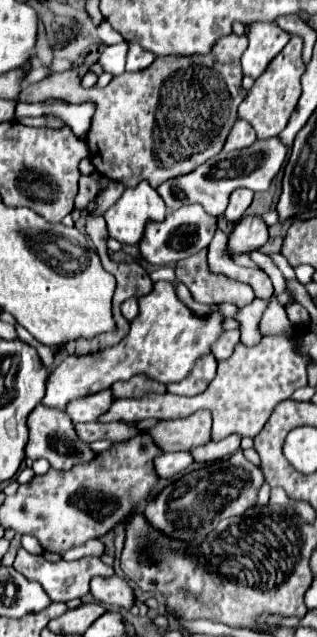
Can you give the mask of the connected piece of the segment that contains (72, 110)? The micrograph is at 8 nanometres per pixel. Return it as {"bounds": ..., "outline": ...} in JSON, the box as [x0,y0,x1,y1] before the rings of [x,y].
{"bounds":[16,101,94,139],"outline":[[[94,101],[90,103],[80,103],[80,105],[46,105],[46,103],[36,103],[36,105],[30,105],[30,103],[20,103],[16,105],[16,117],[22,117],[22,115],[32,115],[32,117],[38,117],[38,115],[54,115],[54,117],[60,117],[74,133],[78,139],[82,139],[90,127],[90,121],[94,117]]]}

